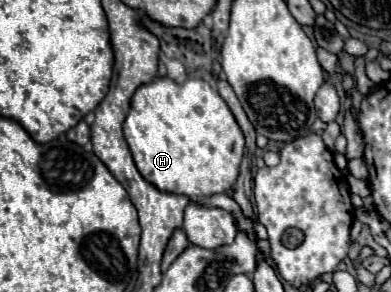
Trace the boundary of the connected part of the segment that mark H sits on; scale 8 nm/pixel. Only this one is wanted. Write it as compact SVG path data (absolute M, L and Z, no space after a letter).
M189 75L183 83L155 77L137 87L123 121L123 135L139 173L161 191L211 197L229 191L239 175L243 133L217 89L197 75Z

